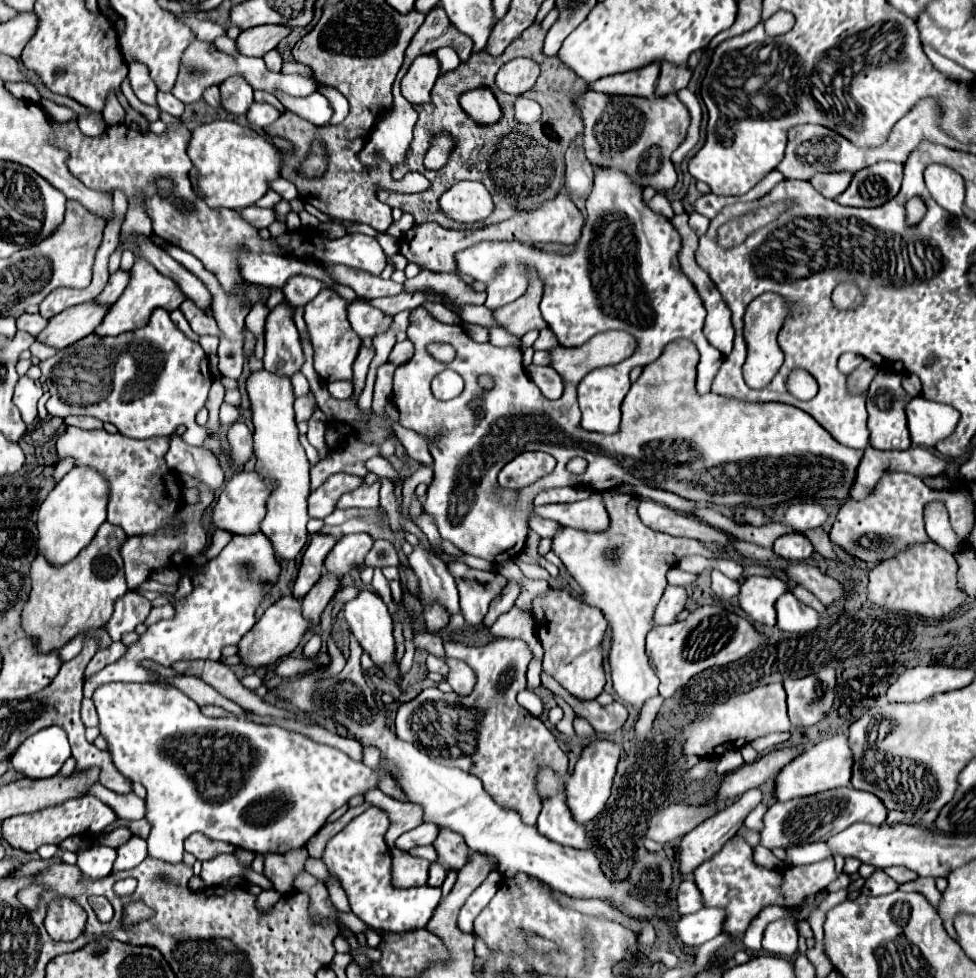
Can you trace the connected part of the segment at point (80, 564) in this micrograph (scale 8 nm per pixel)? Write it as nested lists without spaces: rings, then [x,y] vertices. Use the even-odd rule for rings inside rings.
[[[110,523],[100,525],[100,533],[80,551],[80,557],[68,561],[68,565],[48,565],[44,555],[38,555],[30,567],[32,593],[22,611],[22,627],[26,635],[38,639],[42,651],[60,649],[74,635],[90,627],[102,627],[112,615],[114,601],[128,591],[124,577],[124,561],[120,557],[120,545],[124,545],[126,533]]]

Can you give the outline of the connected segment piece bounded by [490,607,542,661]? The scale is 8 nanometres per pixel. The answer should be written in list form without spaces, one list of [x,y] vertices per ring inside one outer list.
[[[513,607],[508,613],[500,615],[496,619],[496,623],[490,627],[490,633],[494,637],[518,638],[526,641],[526,645],[530,647],[534,659],[542,661],[540,639],[536,637],[534,625],[530,623],[530,619],[520,609]]]

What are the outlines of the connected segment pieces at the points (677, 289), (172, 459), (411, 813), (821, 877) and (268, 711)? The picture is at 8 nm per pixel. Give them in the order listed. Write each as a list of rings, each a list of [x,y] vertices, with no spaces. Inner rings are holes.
[[[594,165],[594,189],[586,201],[586,209],[588,209],[588,217],[582,227],[580,239],[574,243],[572,253],[546,253],[538,249],[534,243],[522,243],[522,241],[480,241],[456,253],[456,269],[460,275],[486,283],[486,293],[488,293],[486,307],[496,309],[506,303],[512,303],[526,291],[526,279],[524,279],[522,267],[528,267],[528,265],[536,267],[540,277],[544,279],[544,295],[540,303],[542,317],[548,323],[548,327],[554,331],[562,347],[578,347],[586,343],[590,337],[594,337],[596,333],[610,331],[610,329],[626,329],[636,337],[638,349],[632,357],[628,357],[622,363],[591,371],[577,387],[579,408],[582,411],[582,427],[598,433],[614,433],[618,431],[618,425],[620,425],[620,403],[630,389],[628,373],[632,367],[636,365],[644,367],[652,363],[656,357],[660,357],[664,347],[676,339],[690,339],[700,351],[696,391],[703,395],[710,392],[712,379],[718,373],[724,361],[724,355],[702,333],[706,309],[704,309],[704,303],[700,301],[700,295],[696,293],[696,287],[692,285],[692,281],[684,277],[684,271],[680,269],[680,261],[678,261],[678,253],[682,245],[680,233],[676,233],[676,227],[672,225],[670,219],[666,219],[664,215],[648,207],[648,203],[642,197],[642,189],[634,185],[634,181],[624,171],[604,169],[600,165]]]
[[[170,435],[170,449],[166,453],[166,463],[170,469],[190,475],[200,481],[206,489],[212,489],[216,495],[224,485],[224,471],[218,465],[216,457],[200,447],[188,445],[180,435]]]
[[[380,789],[366,791],[366,801],[372,805],[384,809],[390,817],[390,829],[386,833],[386,843],[390,849],[394,849],[394,841],[404,831],[410,831],[412,827],[418,827],[422,823],[422,807],[416,807],[414,803],[402,803],[388,795],[384,795]]]
[[[742,835],[732,837],[720,853],[704,861],[696,871],[694,879],[702,893],[704,907],[724,907],[728,911],[728,919],[724,931],[730,933],[734,939],[740,939],[750,921],[760,913],[766,905],[780,905],[780,907],[798,907],[808,895],[822,891],[840,875],[834,869],[834,859],[828,857],[820,863],[787,867],[783,873],[770,871],[754,863],[752,859],[754,849]]]
[[[176,661],[172,665],[174,671],[180,675],[194,675],[212,685],[220,695],[228,697],[230,701],[238,703],[240,707],[254,711],[258,715],[272,715],[272,717],[294,717],[290,711],[268,705],[262,701],[262,697],[254,695],[250,689],[242,687],[238,677],[232,673],[232,669],[222,661]]]

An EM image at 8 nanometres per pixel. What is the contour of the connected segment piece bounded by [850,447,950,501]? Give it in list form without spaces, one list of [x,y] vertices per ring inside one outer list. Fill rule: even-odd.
[[[868,447],[858,465],[858,477],[850,491],[850,497],[856,501],[868,497],[868,493],[872,493],[872,489],[876,487],[880,477],[884,477],[884,473],[906,471],[924,479],[946,475],[948,465],[948,459],[938,457],[936,453],[924,447],[910,447],[906,451],[878,451]]]

